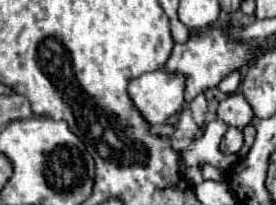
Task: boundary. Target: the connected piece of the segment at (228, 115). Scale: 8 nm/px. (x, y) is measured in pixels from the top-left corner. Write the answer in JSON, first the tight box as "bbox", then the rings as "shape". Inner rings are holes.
{"bbox":[217,91,253,129],"shape":[[[237,91],[237,93],[227,95],[227,97],[219,103],[217,115],[219,115],[219,119],[223,119],[227,125],[233,125],[233,127],[237,127],[237,129],[243,129],[245,125],[251,123],[251,119],[253,119],[253,109],[251,109],[251,105],[247,103],[247,99]]]}

